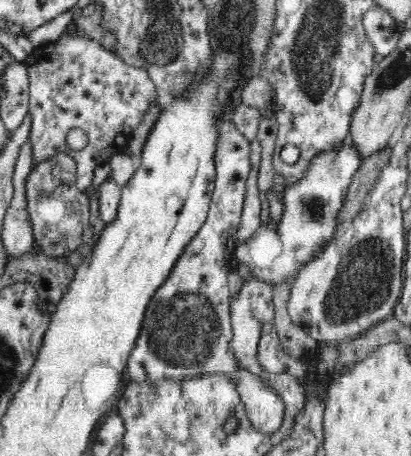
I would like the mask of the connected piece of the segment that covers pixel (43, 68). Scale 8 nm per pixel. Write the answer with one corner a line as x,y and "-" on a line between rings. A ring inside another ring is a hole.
72,21
55,41
45,46
34,48
30,56
22,62
28,71
29,110
32,127
29,141
33,149
33,165
46,161
62,152
73,157
77,166
76,183
81,192
86,192
92,184
94,170
98,166
109,164
108,158
117,153
124,153
132,138
133,130
139,125
147,110
156,102
157,94
152,79
142,69
127,65
116,54
106,50
100,43
89,36
77,34
-
72,128
81,128
88,137
88,144
82,150
69,148
66,137

